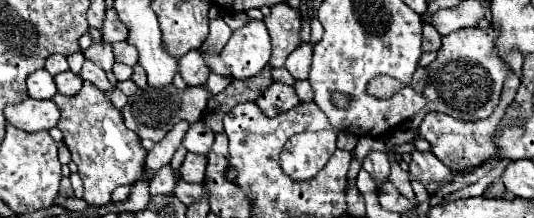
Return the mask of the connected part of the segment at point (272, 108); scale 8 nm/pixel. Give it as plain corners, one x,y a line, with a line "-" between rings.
272,83
258,99
256,99
258,107
268,115
268,117
274,117
274,115
280,115
284,111
290,111
294,109
300,99
294,91
294,87
288,87
284,83

